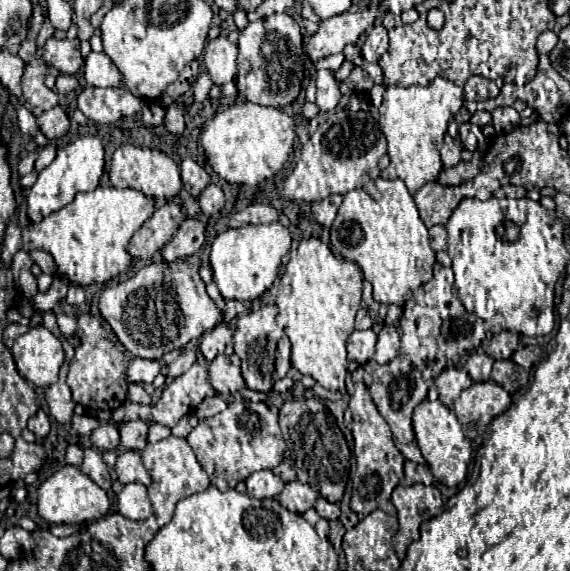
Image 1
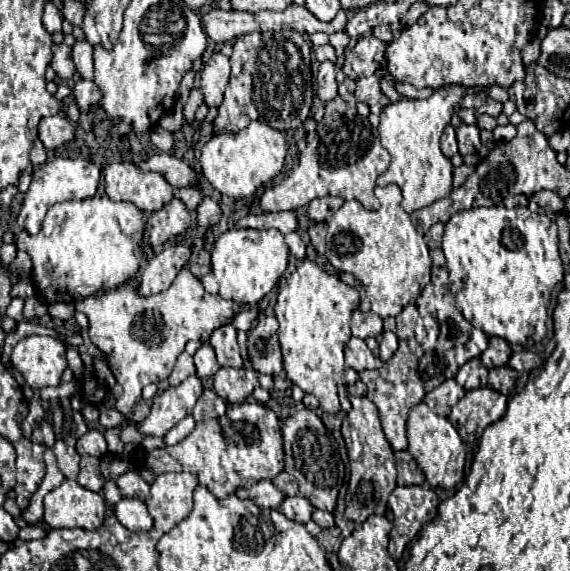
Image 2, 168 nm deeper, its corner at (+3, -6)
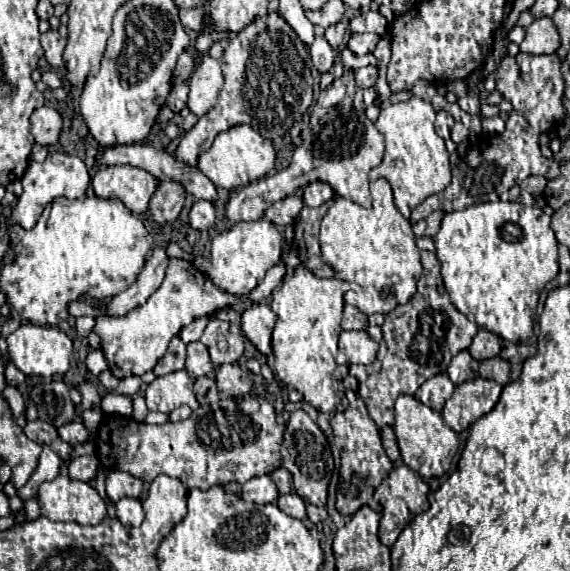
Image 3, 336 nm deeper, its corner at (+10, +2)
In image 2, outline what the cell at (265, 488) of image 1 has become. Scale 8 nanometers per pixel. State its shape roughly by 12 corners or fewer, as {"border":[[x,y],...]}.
{"border":[[271,480],[249,488],[261,508],[279,508],[285,496]]}

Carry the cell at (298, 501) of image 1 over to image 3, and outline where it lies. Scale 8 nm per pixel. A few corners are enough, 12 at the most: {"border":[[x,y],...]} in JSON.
{"border":[[280,494],[278,508],[298,520],[306,516],[306,504],[296,494]]}

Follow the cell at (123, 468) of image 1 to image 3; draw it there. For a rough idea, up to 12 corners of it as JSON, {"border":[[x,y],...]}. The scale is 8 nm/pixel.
{"border":[[122,470],[106,478],[112,502],[124,496],[140,498],[144,482]]}

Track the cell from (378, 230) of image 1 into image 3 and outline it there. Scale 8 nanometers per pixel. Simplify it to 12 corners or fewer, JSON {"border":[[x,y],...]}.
{"border":[[390,184],[370,210],[338,196],[322,260],[360,286],[356,308],[388,314],[422,276],[412,226]]}

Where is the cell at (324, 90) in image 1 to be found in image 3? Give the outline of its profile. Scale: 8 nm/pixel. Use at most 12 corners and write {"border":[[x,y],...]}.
{"border":[[326,38],[310,46],[314,68],[320,74],[332,68],[334,54]]}

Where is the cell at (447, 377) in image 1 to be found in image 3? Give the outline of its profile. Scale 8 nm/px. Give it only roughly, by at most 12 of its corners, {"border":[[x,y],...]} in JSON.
{"border":[[448,374],[426,380],[416,398],[442,410],[454,384]]}

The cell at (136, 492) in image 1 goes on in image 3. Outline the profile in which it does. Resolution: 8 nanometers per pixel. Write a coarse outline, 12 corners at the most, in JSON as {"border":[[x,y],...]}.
{"border":[[120,498],[116,516],[124,526],[140,526],[144,510],[138,498]]}

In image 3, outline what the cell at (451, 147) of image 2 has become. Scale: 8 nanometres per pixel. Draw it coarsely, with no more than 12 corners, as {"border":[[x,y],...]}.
{"border":[[438,112],[436,130],[442,138],[450,138],[454,118]]}

